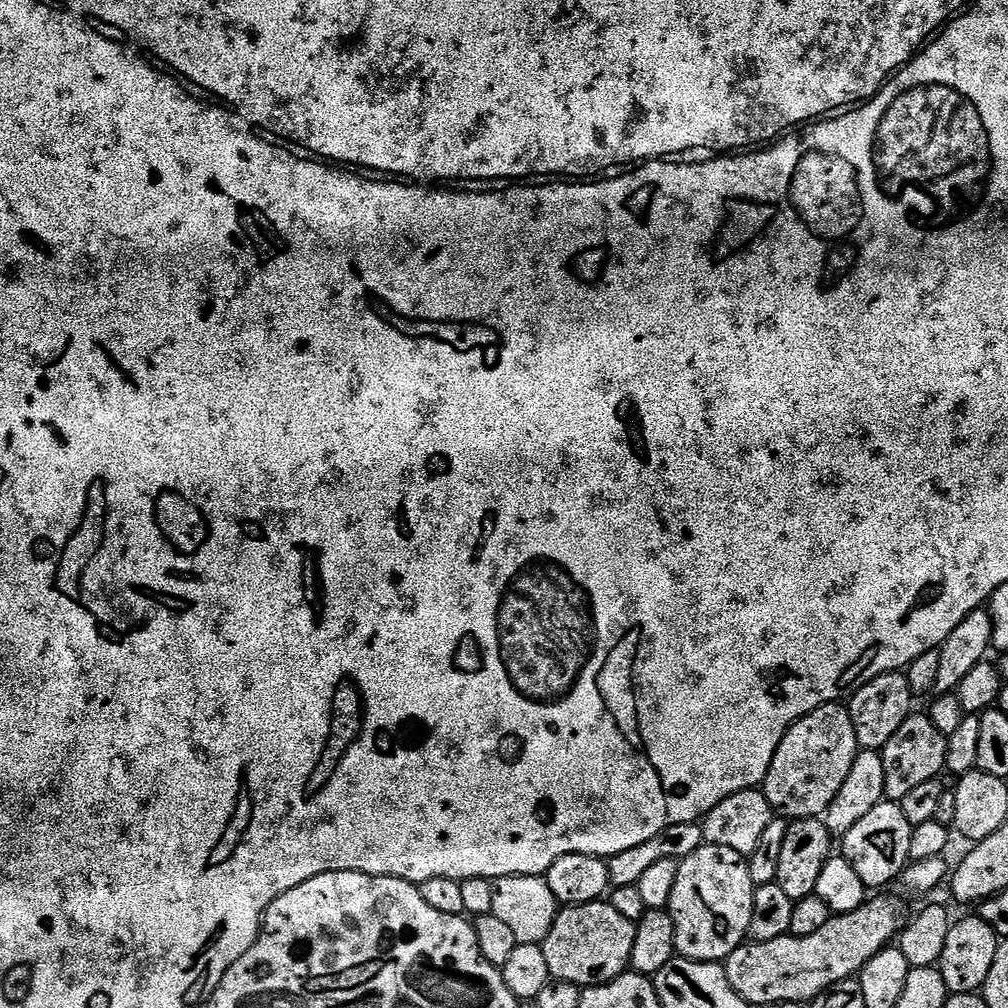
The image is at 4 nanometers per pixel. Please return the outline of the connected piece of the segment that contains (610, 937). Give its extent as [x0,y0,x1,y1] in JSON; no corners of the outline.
[542,900,635,990]

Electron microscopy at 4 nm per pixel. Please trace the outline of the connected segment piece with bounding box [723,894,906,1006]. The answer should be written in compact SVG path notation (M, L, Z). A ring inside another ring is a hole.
M876 894L873 898L865 899L864 905L853 912L841 912L833 915L822 930L805 936L786 935L782 938L774 938L770 942L745 942L739 944L728 959L723 961L726 970L726 978L730 978L730 986L734 986L737 992L749 1006L756 1004L772 1004L778 1006L782 1002L790 1002L793 1006L800 1003L811 1002L825 992L827 988L833 988L840 980L853 979L864 967L874 954L878 954L884 948L889 947L903 932L906 923L904 916L905 901L899 895L884 896L888 894Z

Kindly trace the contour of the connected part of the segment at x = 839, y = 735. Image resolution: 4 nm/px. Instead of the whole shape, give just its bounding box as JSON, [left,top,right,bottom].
[762,702,861,820]

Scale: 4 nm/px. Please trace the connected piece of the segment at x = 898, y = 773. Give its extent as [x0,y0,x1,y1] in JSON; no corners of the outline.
[880,714,948,802]

